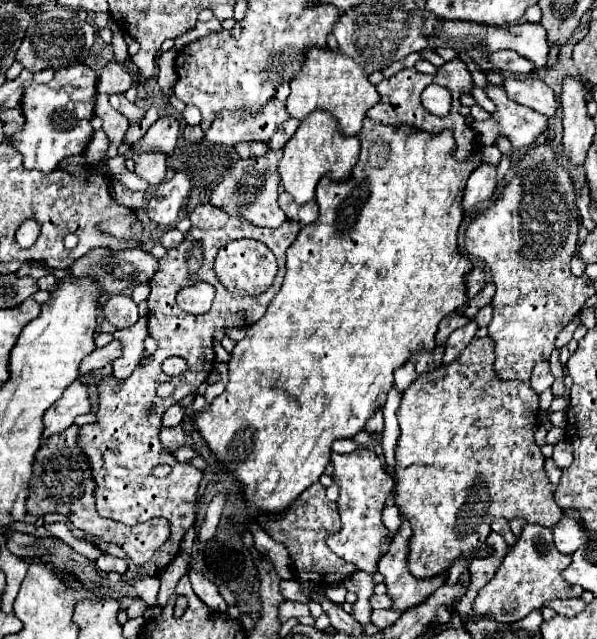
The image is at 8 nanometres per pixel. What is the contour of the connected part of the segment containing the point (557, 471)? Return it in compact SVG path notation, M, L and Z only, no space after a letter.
M552 459L545 460L544 470L553 486L553 492L558 486L560 478L562 476L562 469L560 469Z

